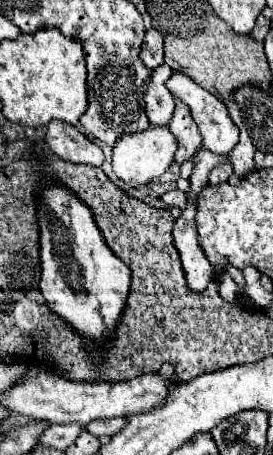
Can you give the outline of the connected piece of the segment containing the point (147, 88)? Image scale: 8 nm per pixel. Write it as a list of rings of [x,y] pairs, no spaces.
[[[168,65],[156,67],[150,73],[150,79],[144,85],[144,103],[146,115],[152,125],[166,125],[174,111],[174,99],[166,89],[166,79],[170,79],[174,71]]]

